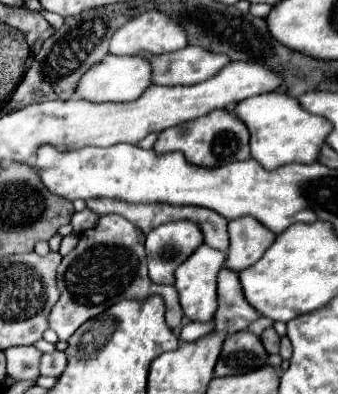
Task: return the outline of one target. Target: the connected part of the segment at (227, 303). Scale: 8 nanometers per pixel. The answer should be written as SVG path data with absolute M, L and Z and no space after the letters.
M220 269L218 273L218 311L216 311L216 331L238 333L250 327L262 315L248 305L244 299L238 273L230 269Z

